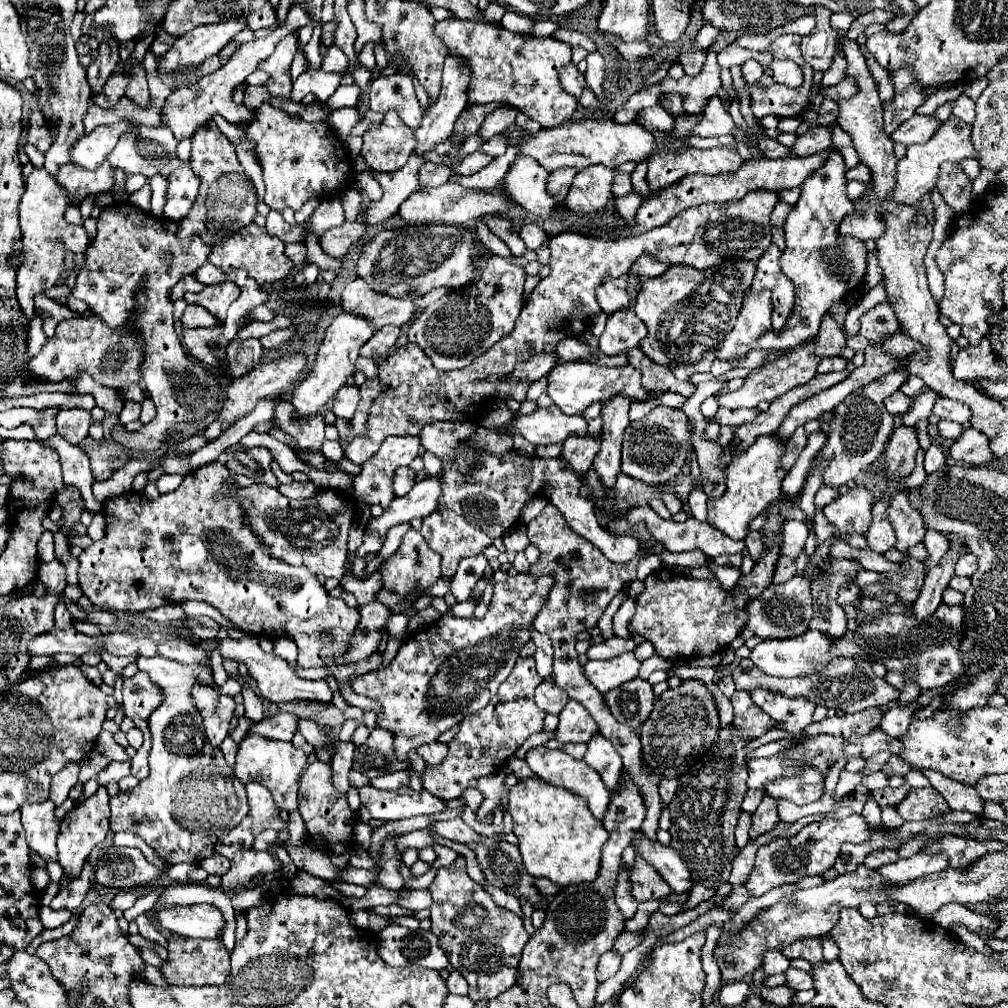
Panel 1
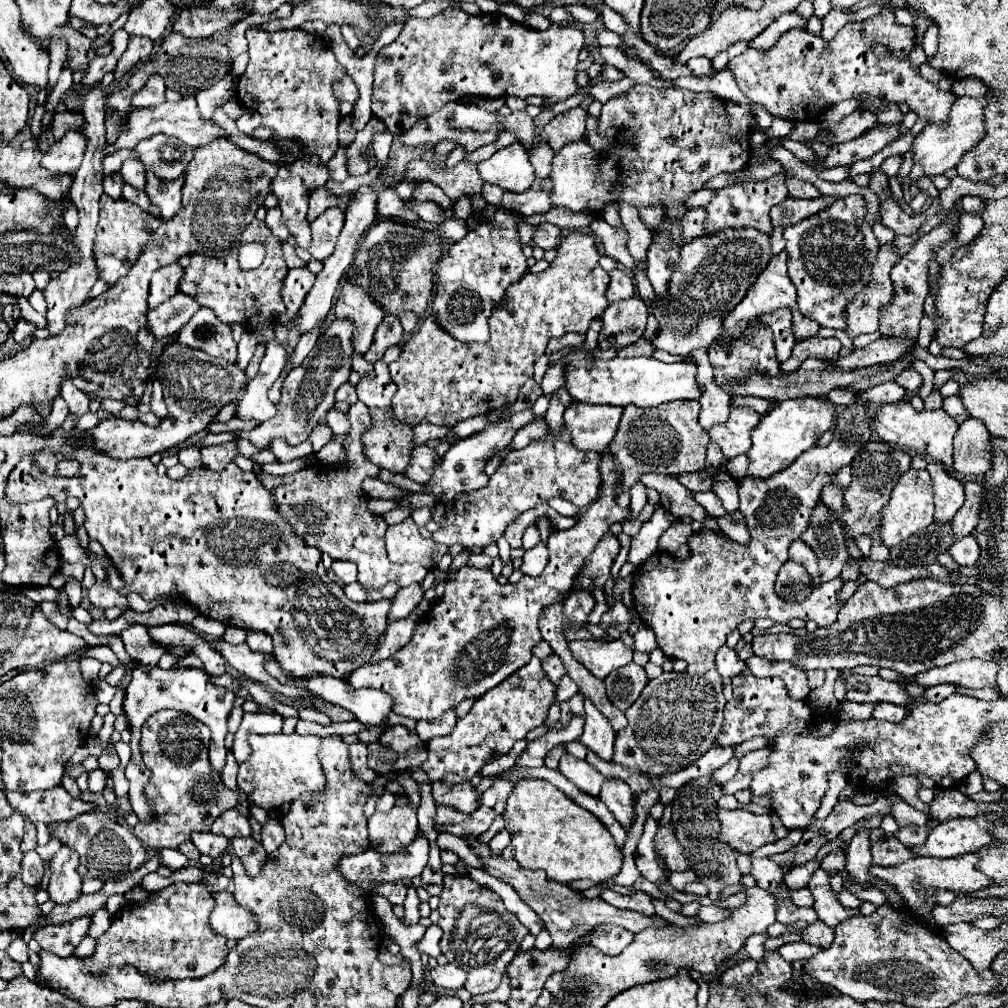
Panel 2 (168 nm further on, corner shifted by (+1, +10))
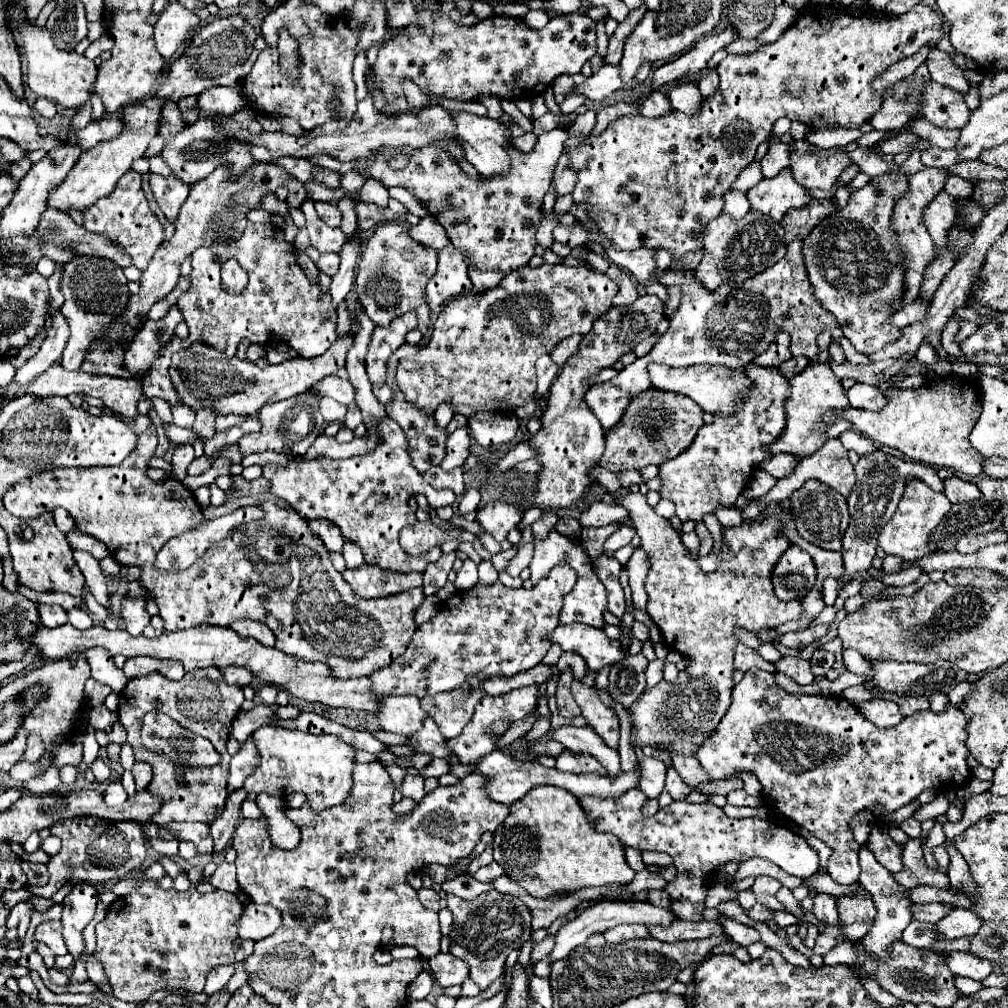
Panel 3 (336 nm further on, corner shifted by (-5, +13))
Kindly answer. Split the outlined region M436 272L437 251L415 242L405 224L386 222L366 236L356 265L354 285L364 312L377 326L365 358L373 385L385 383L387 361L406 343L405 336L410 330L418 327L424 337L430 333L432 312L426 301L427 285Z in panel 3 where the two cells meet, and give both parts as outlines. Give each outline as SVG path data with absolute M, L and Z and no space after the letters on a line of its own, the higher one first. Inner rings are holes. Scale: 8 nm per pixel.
M383 223L366 236L357 261L354 285L358 301L377 327L388 326L402 314L415 313L417 327L426 337L430 333L432 315L426 301L427 285L436 272L437 251L434 248L415 242L405 224Z
M406 313L402 314L402 317L394 318L388 326L374 329L365 358L370 383L373 385L385 383L387 361L397 348L403 347L406 343L406 334L414 327L417 327L415 313Z

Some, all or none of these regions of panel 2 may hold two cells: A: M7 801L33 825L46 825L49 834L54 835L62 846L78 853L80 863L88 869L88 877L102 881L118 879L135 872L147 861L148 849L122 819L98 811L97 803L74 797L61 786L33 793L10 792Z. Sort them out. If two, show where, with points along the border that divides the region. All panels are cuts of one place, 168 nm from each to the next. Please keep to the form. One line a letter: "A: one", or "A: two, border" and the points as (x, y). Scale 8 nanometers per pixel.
A: two, border (97, 810), (84, 812), (73, 818), (46, 825)

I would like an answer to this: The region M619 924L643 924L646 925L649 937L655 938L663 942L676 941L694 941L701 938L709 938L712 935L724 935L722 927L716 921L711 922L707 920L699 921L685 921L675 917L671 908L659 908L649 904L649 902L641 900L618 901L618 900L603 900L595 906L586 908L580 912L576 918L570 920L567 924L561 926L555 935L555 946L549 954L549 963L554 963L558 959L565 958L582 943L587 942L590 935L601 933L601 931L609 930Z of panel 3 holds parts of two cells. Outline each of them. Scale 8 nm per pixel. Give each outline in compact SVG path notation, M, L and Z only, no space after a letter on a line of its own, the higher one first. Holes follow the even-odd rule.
M603 900L601 903L595 906L586 908L583 912L580 912L576 918L570 920L567 924L561 926L555 935L555 946L552 952L549 954L549 963L554 963L558 959L565 958L576 948L581 946L582 943L587 942L587 938L590 935L601 933L601 931L609 930L619 924L663 924L672 922L675 920L675 914L672 913L671 908L659 908L649 904L649 902L641 900L631 901L618 901L618 900Z
M675 917L672 922L646 925L649 937L663 942L694 941L709 938L712 935L724 935L722 927L716 921L685 921Z

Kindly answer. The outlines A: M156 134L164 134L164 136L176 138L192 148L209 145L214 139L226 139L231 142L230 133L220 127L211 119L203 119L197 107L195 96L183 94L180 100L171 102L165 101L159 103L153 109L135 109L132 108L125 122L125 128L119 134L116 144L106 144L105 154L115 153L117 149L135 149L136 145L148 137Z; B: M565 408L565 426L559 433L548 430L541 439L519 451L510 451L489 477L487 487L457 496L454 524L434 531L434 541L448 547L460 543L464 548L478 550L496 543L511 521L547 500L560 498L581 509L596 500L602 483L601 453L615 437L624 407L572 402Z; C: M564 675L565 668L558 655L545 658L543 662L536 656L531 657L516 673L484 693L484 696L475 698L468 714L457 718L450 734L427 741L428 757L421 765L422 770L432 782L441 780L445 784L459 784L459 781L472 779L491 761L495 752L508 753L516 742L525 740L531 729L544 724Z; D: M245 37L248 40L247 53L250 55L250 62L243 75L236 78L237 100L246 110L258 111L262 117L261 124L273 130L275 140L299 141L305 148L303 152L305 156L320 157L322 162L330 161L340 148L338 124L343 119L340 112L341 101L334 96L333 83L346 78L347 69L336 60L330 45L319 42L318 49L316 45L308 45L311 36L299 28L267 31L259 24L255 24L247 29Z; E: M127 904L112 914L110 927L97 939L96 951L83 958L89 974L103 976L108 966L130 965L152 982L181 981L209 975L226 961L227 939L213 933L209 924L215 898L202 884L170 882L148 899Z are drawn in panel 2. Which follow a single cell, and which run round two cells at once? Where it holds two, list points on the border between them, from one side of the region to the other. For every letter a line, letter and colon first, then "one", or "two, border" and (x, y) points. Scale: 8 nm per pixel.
A: one
B: two, border (566, 425), (571, 435), (571, 441), (576, 447), (585, 451), (597, 451), (600, 454)
C: two, border (541, 662), (541, 667), (547, 678), (556, 687)
D: one
E: one

